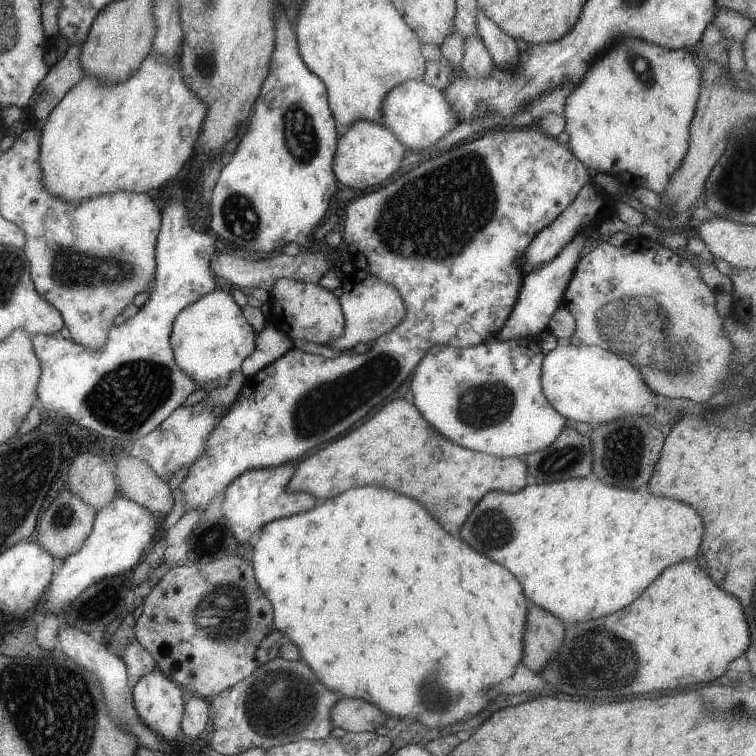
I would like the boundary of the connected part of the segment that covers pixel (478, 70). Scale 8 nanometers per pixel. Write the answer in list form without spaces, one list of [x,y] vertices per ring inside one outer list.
[[[471,35],[464,38],[464,53],[459,63],[466,77],[484,77],[493,66],[490,54],[480,41],[480,36]]]

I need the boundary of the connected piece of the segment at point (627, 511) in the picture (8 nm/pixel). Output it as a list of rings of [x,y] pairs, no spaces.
[[[586,477],[552,483],[529,481],[514,493],[486,492],[467,516],[459,536],[475,552],[507,568],[521,584],[529,604],[537,605],[565,624],[587,621],[623,608],[664,568],[693,558],[699,550],[703,526],[697,512],[681,502],[641,492],[645,489],[635,492]]]

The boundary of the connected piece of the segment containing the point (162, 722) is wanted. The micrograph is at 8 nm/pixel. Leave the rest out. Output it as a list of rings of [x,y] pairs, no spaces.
[[[155,669],[143,675],[131,691],[131,700],[139,718],[159,738],[167,742],[181,734],[180,720],[184,709],[184,697],[187,693],[178,684],[164,677],[159,670]]]

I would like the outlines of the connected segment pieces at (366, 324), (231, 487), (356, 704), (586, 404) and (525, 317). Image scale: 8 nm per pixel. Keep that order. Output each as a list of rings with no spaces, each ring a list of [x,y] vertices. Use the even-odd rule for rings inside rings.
[[[357,269],[351,276],[342,276],[340,288],[342,294],[338,301],[344,316],[344,333],[326,346],[338,352],[349,352],[359,342],[361,344],[371,342],[389,332],[400,320],[403,320],[406,308],[393,285],[378,281],[375,276]]]
[[[293,461],[266,469],[251,469],[242,472],[226,486],[224,500],[221,504],[222,513],[240,547],[247,544],[249,536],[260,530],[263,525],[281,517],[308,511],[317,504],[317,499],[309,493],[286,490],[287,481],[294,470]]]
[[[343,696],[330,708],[329,716],[333,727],[347,733],[374,731],[387,718],[371,703]]]
[[[557,345],[547,351],[542,360],[540,385],[554,410],[573,422],[597,426],[627,415],[652,420],[655,412],[654,393],[642,381],[639,370],[627,359],[601,347]]]
[[[587,227],[583,234],[577,233],[570,240],[570,243],[559,249],[559,252],[551,260],[539,265],[522,278],[517,300],[509,313],[508,319],[495,335],[496,338],[518,339],[525,337],[535,339],[535,336],[540,332],[545,332],[552,312],[559,305],[563,304],[562,296],[565,287],[572,277],[577,259],[579,258],[579,251],[583,248],[583,240],[589,236],[589,232],[591,232],[591,228]]]

